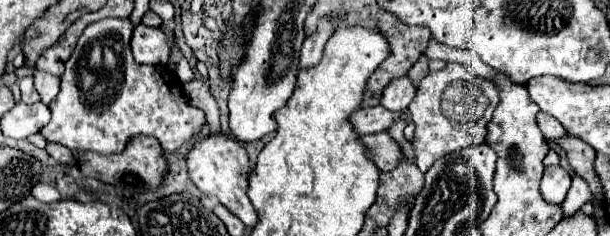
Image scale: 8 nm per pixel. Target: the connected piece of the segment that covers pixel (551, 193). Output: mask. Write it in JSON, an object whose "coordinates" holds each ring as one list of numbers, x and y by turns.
{"coordinates":[[561,166,547,168,541,180,541,194,547,204,561,204,567,196,567,190,571,188,571,176]]}

